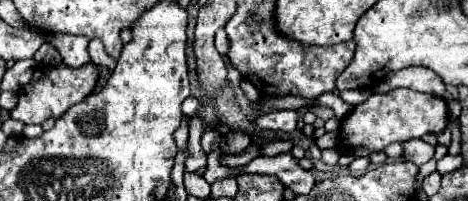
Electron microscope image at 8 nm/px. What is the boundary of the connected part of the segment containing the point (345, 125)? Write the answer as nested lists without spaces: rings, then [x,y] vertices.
[[[396,88],[388,94],[372,94],[366,102],[358,104],[350,116],[342,120],[342,146],[348,152],[354,148],[366,148],[380,152],[392,142],[404,142],[410,138],[422,138],[424,134],[440,134],[448,124],[446,102],[432,94],[414,92],[410,88]]]

